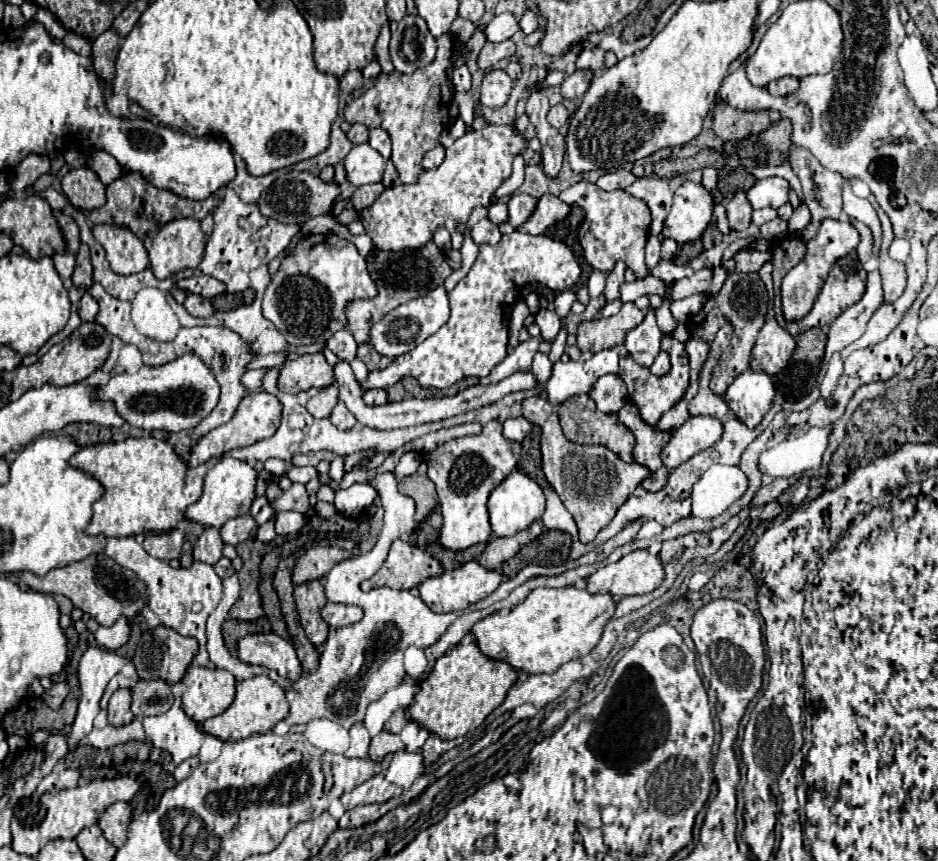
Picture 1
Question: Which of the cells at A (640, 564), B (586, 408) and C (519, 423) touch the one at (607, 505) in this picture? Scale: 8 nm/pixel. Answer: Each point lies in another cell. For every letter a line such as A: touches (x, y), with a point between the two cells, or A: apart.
A: apart
B: touches (589, 444)
C: touches (527, 419)

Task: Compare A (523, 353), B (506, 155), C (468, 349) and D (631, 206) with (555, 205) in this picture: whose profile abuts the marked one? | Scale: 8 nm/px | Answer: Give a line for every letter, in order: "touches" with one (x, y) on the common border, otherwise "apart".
A: apart
B: apart
C: touches (530, 233)
D: touches (563, 201)

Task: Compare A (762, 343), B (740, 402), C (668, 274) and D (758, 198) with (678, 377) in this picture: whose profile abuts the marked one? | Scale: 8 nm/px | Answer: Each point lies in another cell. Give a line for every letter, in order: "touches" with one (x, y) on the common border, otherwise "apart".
A: apart
B: apart
C: apart
D: apart

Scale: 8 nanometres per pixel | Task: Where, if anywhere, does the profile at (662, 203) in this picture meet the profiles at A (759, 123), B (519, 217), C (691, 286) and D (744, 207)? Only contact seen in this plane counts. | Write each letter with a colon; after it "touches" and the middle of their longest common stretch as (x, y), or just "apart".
A: apart
B: apart
C: apart
D: apart

